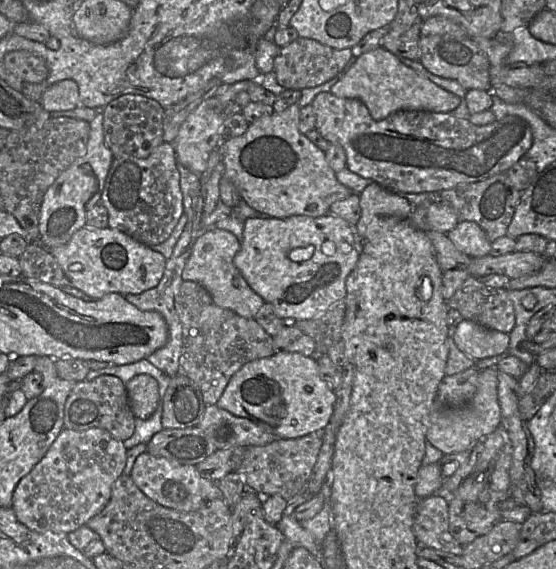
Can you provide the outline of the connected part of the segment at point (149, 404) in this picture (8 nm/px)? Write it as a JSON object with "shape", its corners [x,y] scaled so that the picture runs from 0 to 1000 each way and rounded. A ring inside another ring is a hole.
{"shape":[[[252,657],[230,670],[225,680],[243,735],[266,736],[284,715],[284,671],[264,657]]]}

